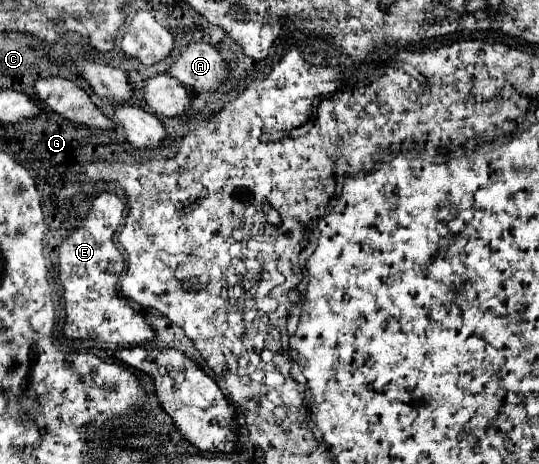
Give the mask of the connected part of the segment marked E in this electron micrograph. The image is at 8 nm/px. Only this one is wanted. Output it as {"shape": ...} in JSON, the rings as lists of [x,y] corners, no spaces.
{"shape":[[[101,193],[93,199],[89,215],[59,247],[59,279],[67,299],[67,317],[63,333],[67,339],[99,339],[119,347],[137,347],[155,339],[153,327],[137,313],[117,289],[123,271],[123,255],[115,251],[113,235],[121,225],[123,201],[115,193]]]}

